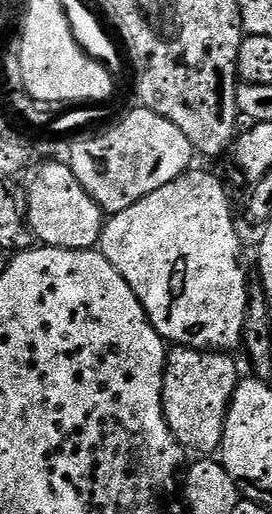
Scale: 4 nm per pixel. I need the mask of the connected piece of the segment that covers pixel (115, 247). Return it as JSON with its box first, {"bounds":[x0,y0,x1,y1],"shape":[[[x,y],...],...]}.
{"bounds":[100,168,250,351],"shape":[[[191,168],[160,191],[132,203],[128,211],[113,214],[102,226],[100,252],[132,287],[163,341],[201,351],[234,351],[242,345],[250,285],[242,266],[242,241],[234,226],[230,197],[216,174]]]}

